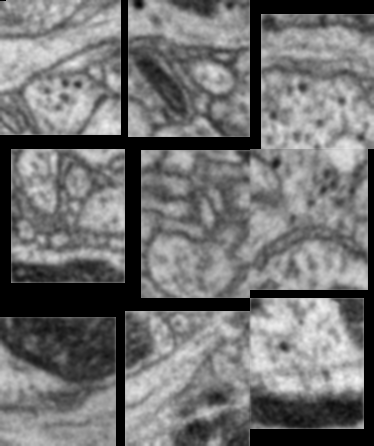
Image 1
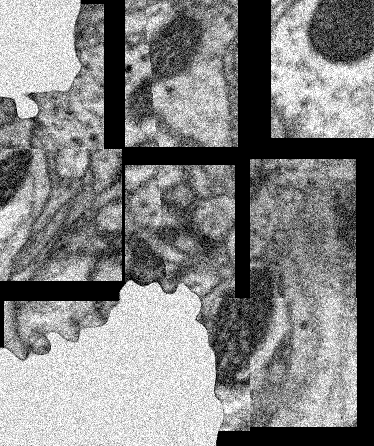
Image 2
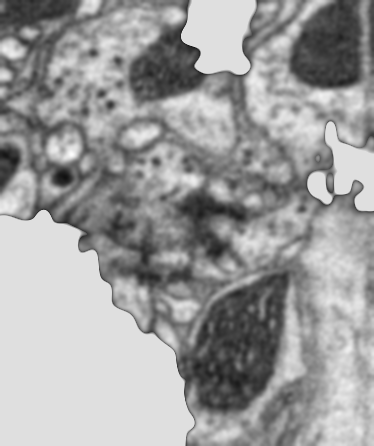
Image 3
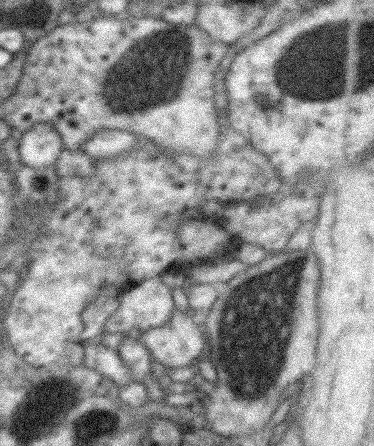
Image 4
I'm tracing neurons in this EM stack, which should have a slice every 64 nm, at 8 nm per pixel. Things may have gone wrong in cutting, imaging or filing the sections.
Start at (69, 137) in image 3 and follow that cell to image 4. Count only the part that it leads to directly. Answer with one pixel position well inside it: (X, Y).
(40, 146)

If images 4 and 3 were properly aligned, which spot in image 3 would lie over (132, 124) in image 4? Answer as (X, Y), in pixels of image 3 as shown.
(154, 110)

